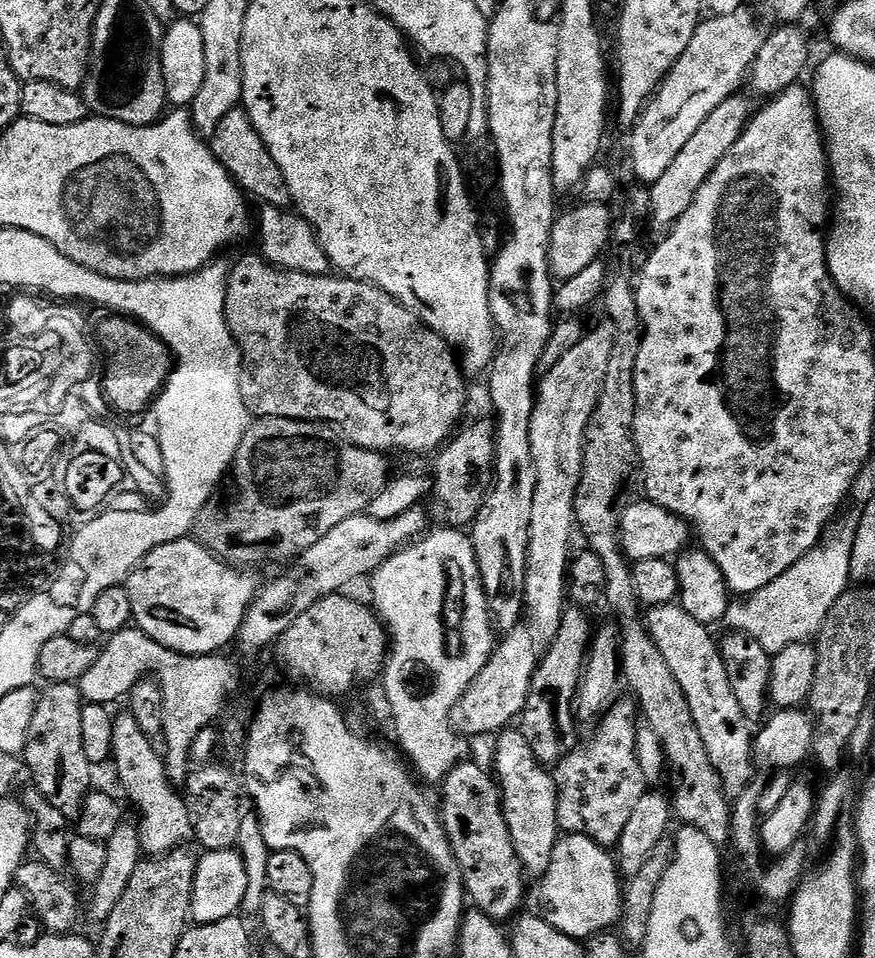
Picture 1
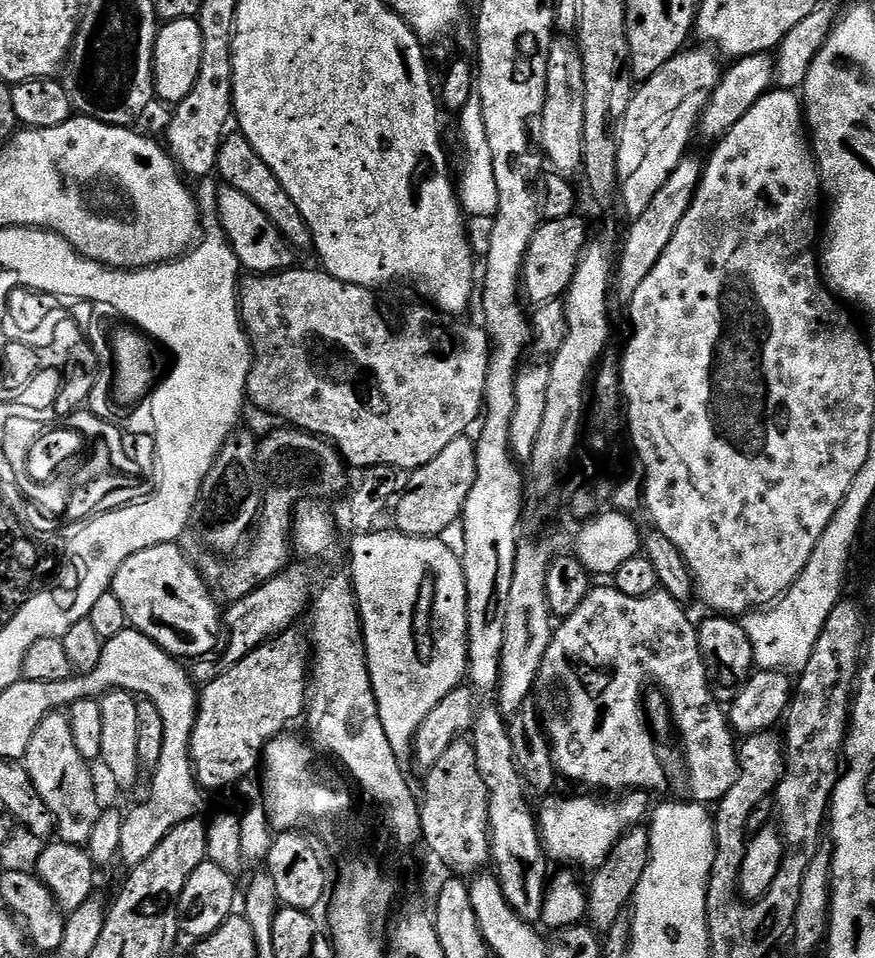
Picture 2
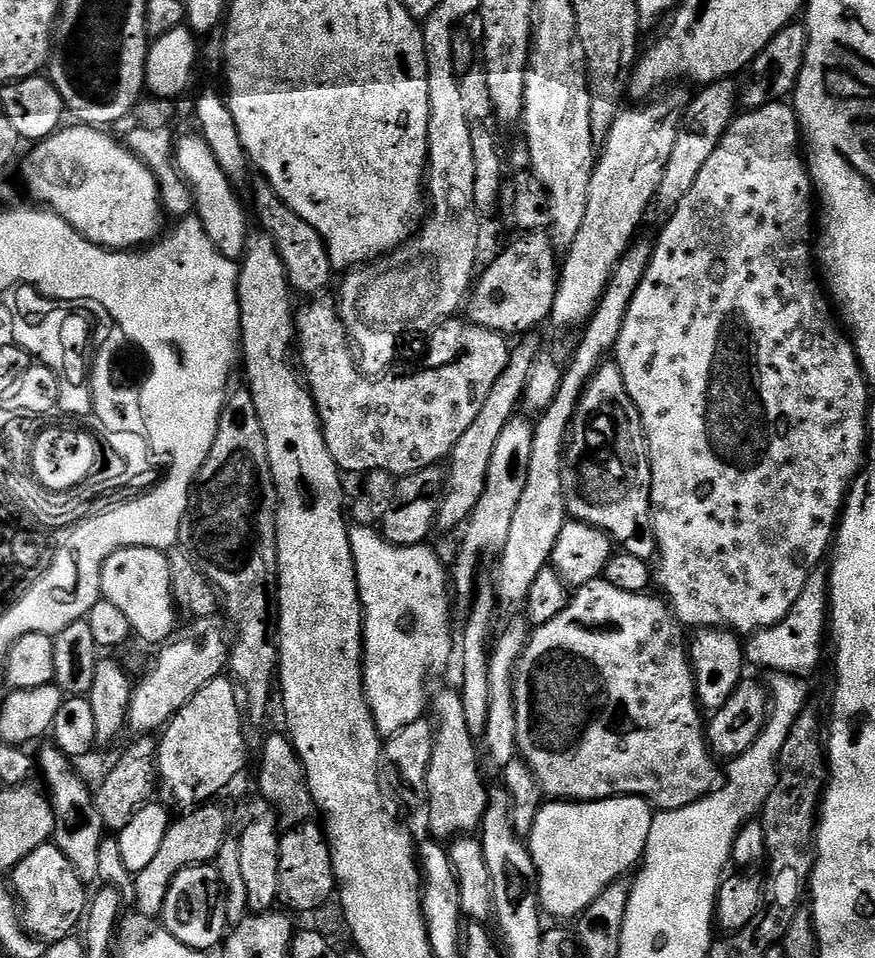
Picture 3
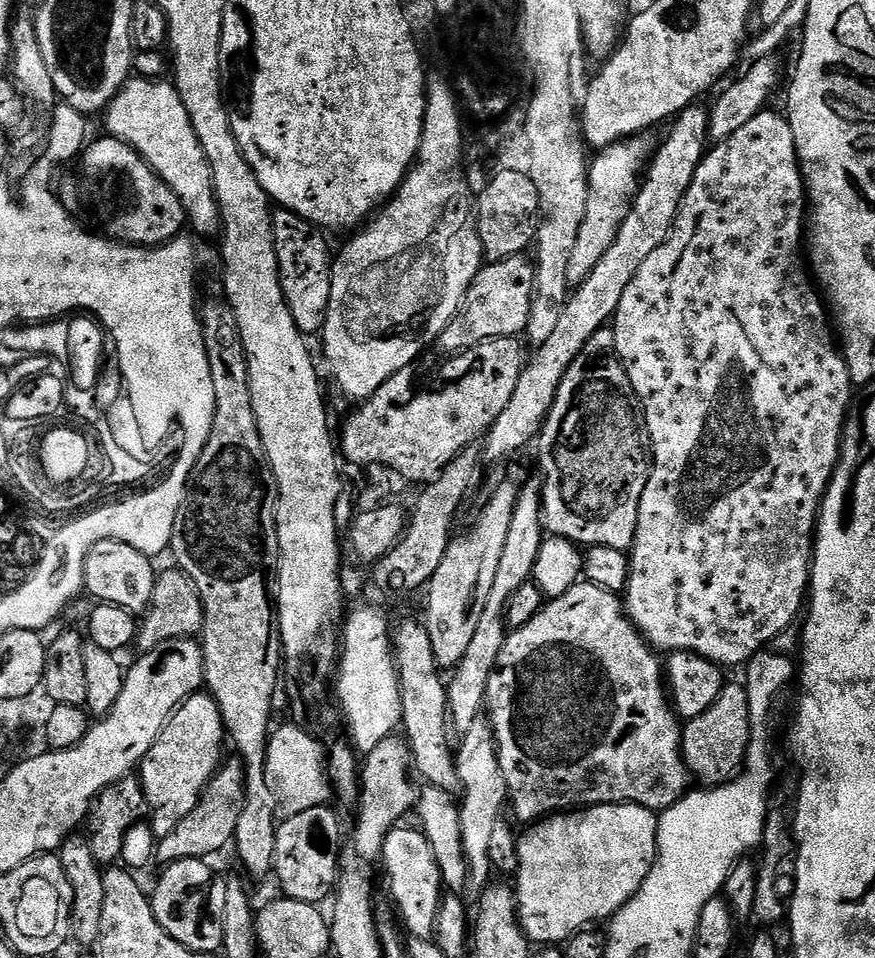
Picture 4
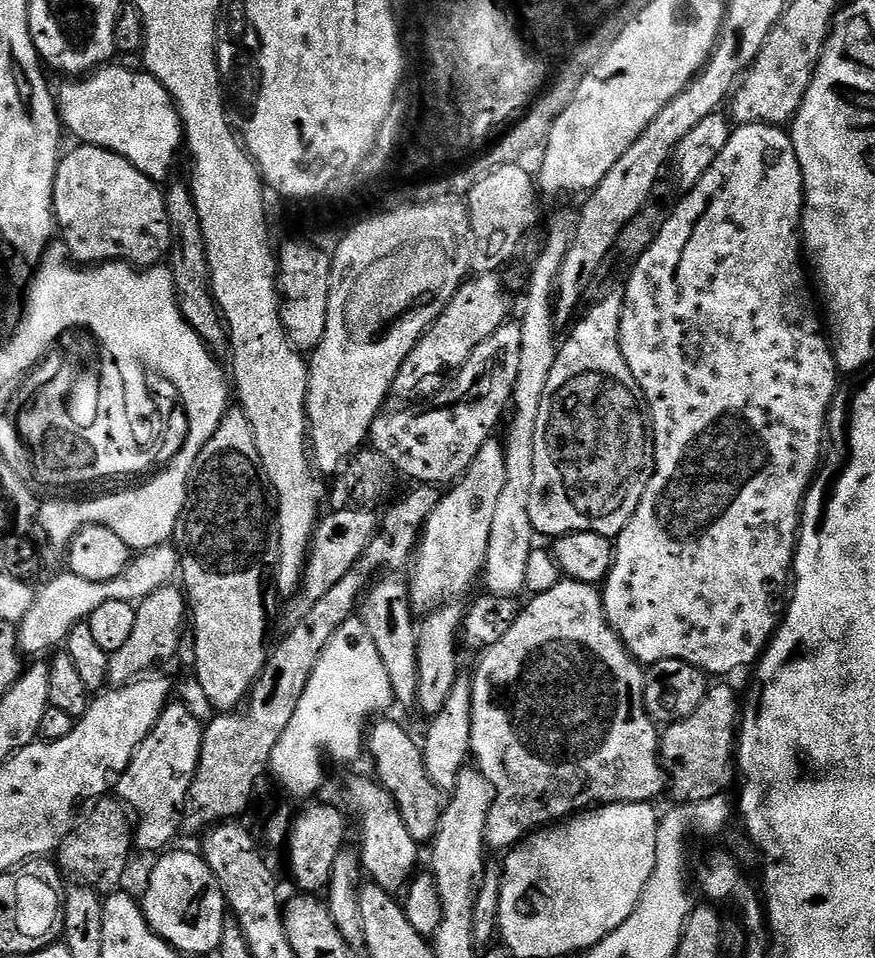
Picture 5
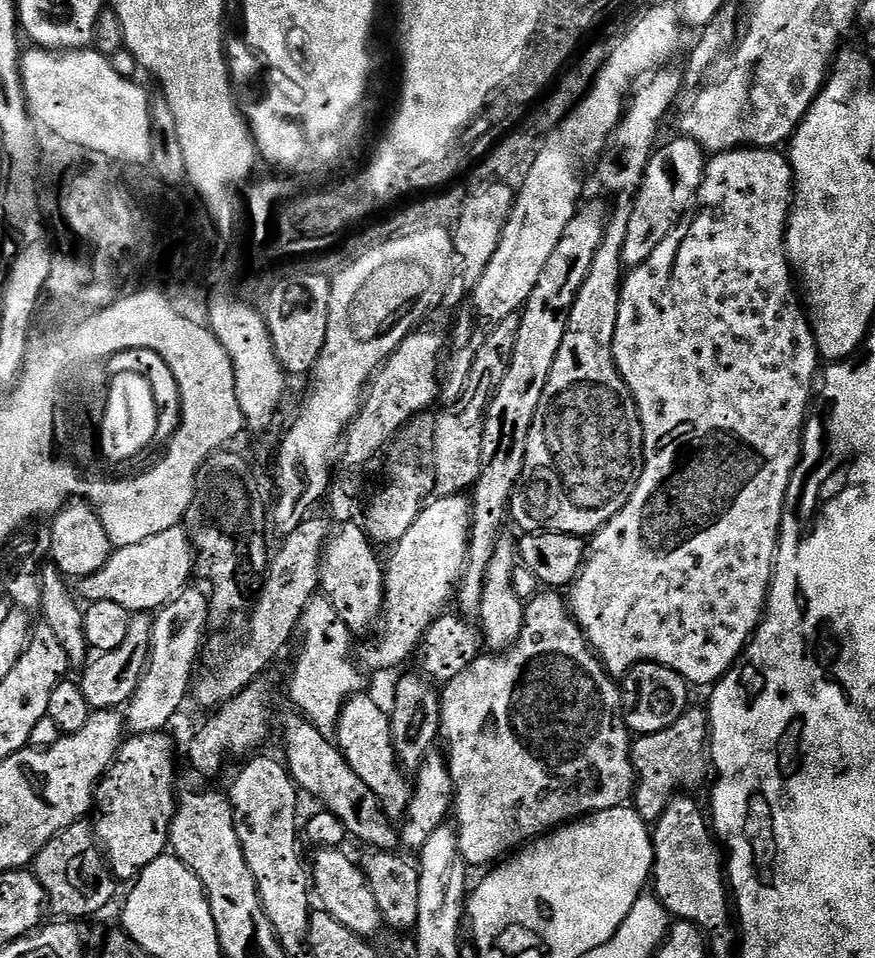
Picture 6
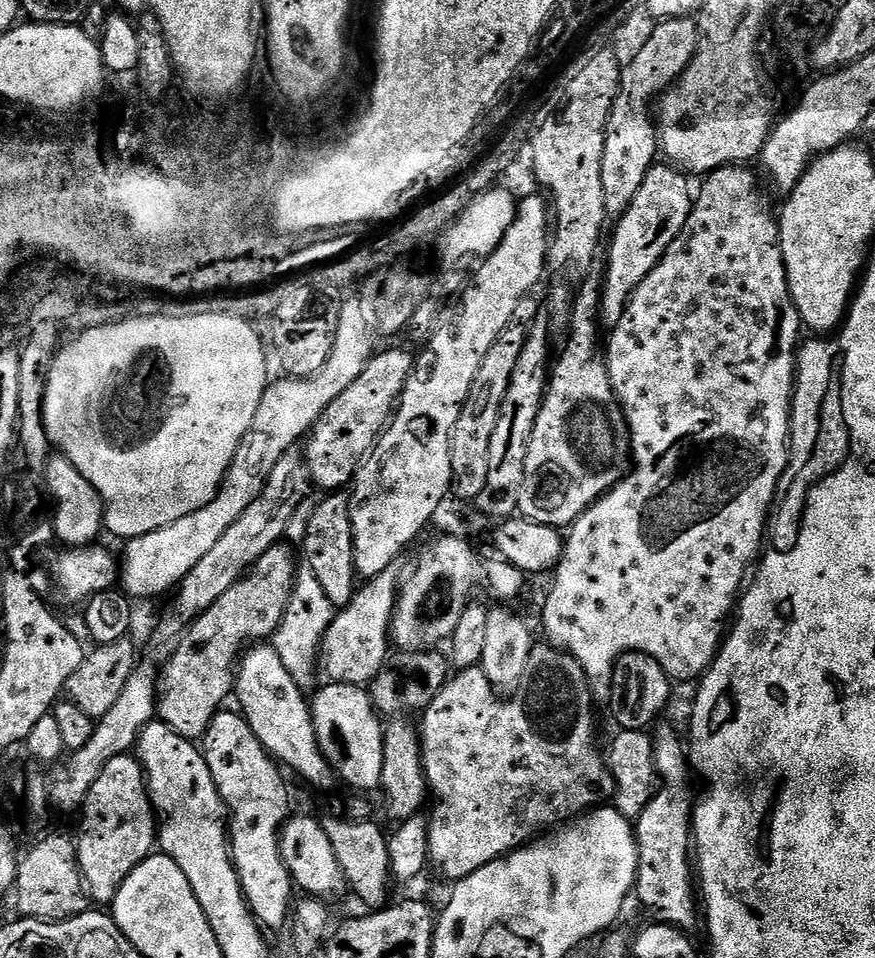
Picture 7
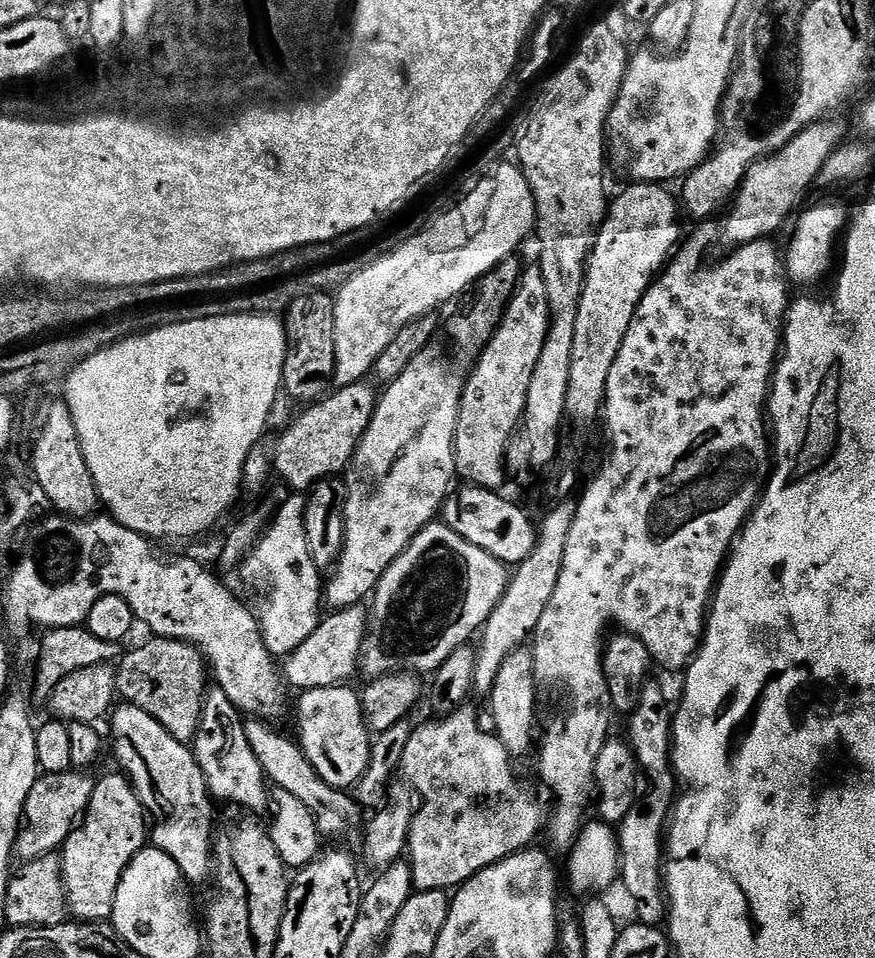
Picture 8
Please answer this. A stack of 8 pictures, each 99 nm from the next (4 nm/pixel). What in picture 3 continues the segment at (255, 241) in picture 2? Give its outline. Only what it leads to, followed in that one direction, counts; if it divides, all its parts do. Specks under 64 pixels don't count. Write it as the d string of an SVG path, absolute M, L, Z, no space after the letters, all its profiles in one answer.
M199 134L184 136L180 141L177 139L174 144L174 155L182 178L192 191L196 203L194 214L202 222L206 234L210 234L210 242L214 242L214 246L218 246L218 250L226 254L226 258L237 262L243 260L244 253L248 250L250 212L246 204L244 209L239 194L232 189L235 188L234 181L226 175L222 166L218 166L210 146Z

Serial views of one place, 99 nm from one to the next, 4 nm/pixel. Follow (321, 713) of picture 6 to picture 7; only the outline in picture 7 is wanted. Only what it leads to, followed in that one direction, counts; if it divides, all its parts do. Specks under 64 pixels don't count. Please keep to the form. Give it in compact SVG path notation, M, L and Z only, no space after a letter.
M304 566L296 573L296 586L289 600L288 609L284 612L281 624L272 636L270 643L276 649L278 658L282 658L282 666L290 670L292 677L301 682L307 682L312 676L312 671L317 671L320 649L324 643L324 635L335 619L337 609L326 598L326 590L314 578L312 569Z

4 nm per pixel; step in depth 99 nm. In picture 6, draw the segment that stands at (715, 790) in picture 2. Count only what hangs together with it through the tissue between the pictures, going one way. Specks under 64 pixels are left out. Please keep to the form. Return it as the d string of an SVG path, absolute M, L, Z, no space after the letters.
M544 590L527 601L524 609L524 626L522 634L515 644L503 654L481 654L464 673L458 674L442 688L442 703L440 705L440 726L442 740L448 743L446 759L448 773L456 787L454 801L454 827L460 838L460 853L470 866L488 864L492 866L501 858L507 857L513 850L533 841L545 832L559 828L577 818L583 818L593 812L610 810L627 805L633 799L634 789L638 781L636 769L630 755L633 737L630 735L622 711L622 688L604 667L604 661L592 651L591 644L584 636L583 629L570 615L569 605L559 591Z

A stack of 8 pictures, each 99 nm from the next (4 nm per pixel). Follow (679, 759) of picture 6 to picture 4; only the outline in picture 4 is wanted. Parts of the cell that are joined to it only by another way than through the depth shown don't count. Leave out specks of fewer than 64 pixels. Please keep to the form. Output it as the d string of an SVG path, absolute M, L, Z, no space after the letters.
M728 682L706 714L698 714L698 718L683 725L680 749L684 751L684 765L688 767L691 779L701 780L704 786L715 786L728 783L741 771L751 740L752 724L747 690L743 683Z

